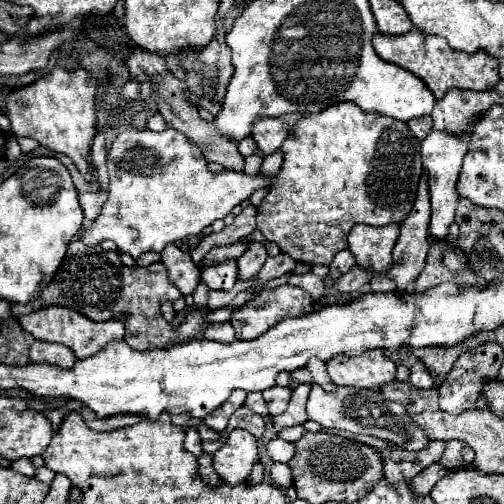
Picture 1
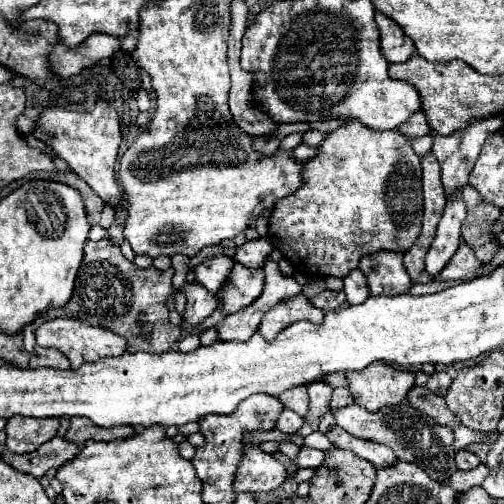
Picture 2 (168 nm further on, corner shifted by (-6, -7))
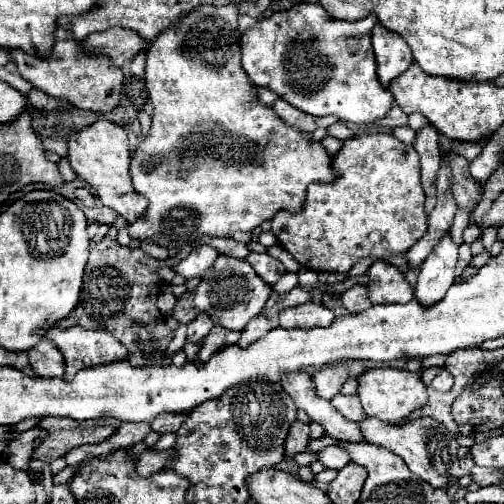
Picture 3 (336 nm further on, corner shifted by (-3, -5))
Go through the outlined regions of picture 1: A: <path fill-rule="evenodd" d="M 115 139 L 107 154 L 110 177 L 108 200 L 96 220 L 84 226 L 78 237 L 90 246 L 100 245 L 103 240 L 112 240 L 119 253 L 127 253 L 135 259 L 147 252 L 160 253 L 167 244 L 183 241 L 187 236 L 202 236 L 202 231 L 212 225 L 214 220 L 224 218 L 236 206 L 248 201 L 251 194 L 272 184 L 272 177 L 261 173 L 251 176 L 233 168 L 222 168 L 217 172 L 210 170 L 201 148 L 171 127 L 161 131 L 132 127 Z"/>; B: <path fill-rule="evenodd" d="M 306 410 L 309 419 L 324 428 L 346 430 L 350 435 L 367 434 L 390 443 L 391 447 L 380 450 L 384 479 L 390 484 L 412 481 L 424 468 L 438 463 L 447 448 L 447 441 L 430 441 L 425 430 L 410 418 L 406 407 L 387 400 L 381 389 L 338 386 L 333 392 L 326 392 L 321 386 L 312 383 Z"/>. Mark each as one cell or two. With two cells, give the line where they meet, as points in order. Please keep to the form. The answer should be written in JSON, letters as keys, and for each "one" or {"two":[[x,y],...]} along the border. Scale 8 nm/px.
{"A":"one","B":{"two":[[431,441],[424,449],[419,450],[408,450],[392,446]]}}

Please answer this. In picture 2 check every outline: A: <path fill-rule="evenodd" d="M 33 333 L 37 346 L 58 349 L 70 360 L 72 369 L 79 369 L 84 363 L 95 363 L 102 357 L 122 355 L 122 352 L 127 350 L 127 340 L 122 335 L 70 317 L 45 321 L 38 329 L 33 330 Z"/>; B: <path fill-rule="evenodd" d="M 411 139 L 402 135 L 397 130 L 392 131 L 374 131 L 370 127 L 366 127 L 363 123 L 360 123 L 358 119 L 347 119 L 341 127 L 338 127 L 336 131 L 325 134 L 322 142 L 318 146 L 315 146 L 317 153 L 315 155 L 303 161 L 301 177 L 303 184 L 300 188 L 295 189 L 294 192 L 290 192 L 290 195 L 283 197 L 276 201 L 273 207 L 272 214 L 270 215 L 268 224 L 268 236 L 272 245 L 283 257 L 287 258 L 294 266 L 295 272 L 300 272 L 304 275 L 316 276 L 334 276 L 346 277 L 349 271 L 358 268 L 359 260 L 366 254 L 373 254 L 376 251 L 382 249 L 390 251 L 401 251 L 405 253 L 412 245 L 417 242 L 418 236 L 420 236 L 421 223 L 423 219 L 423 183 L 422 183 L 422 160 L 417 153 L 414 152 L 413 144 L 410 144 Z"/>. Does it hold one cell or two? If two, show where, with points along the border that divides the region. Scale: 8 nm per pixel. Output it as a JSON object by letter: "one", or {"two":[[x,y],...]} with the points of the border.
{"A":"one","B":"one"}

